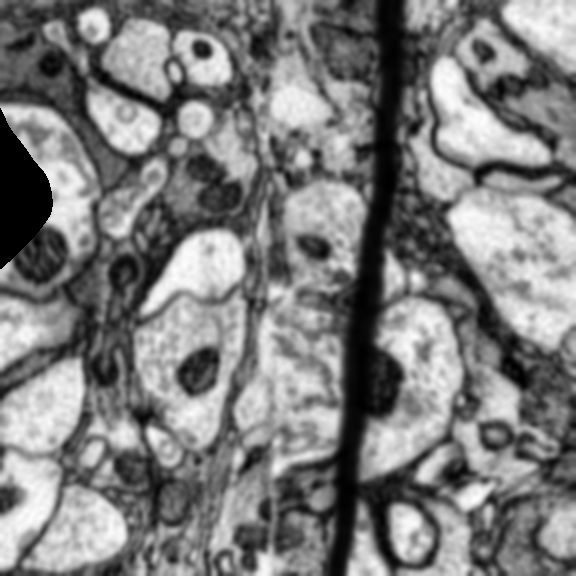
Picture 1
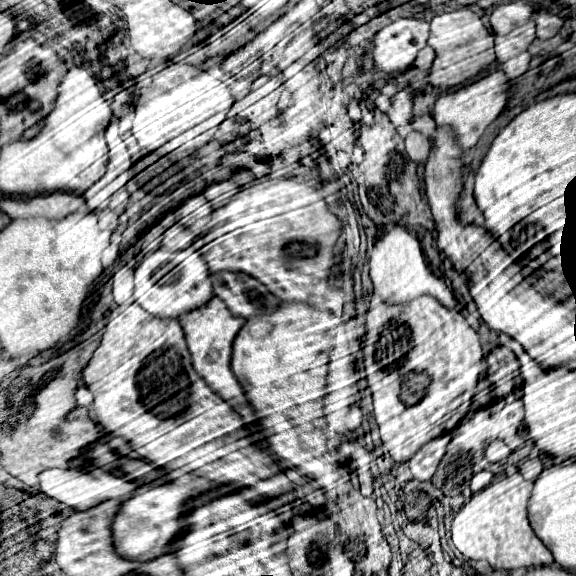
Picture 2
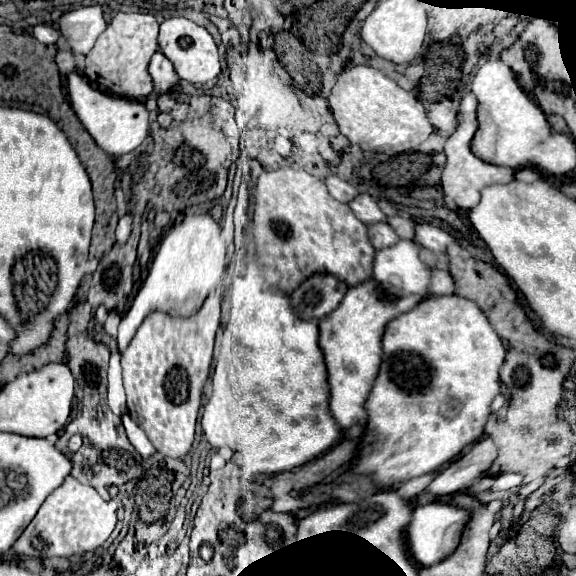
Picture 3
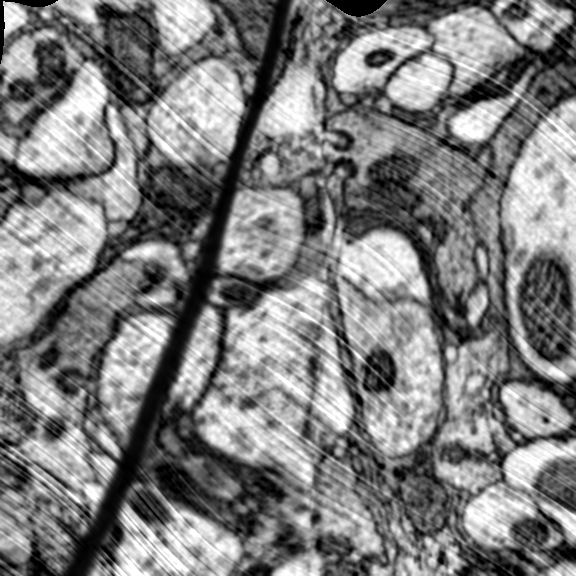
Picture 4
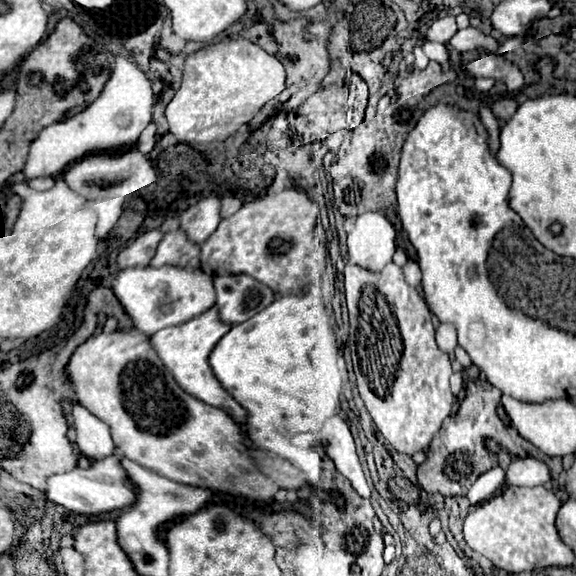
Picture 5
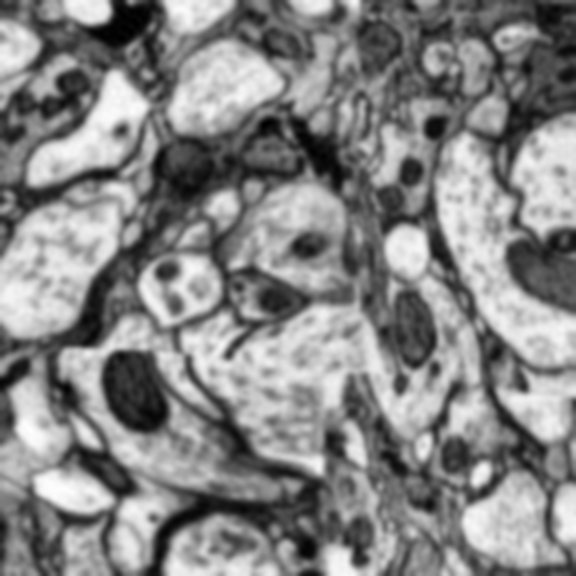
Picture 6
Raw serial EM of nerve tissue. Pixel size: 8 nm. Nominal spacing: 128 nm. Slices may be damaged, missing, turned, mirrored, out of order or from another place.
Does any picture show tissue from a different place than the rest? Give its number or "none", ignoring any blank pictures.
none

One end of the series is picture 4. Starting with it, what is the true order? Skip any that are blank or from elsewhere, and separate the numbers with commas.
4, 3, 1, 2, 6, 5

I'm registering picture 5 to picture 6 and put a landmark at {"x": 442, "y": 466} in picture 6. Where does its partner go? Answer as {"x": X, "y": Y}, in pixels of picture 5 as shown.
{"x": 438, "y": 477}

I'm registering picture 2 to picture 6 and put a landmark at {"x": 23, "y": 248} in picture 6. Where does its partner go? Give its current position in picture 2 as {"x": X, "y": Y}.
{"x": 14, "y": 263}

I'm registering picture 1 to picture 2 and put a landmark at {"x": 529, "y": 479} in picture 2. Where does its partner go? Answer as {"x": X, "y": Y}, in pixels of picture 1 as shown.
{"x": 48, "y": 485}

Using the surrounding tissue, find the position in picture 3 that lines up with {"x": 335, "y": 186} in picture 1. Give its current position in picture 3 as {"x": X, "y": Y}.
{"x": 300, "y": 175}

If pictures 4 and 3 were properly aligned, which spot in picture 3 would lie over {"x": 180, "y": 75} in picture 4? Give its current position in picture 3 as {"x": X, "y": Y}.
{"x": 397, "y": 81}

